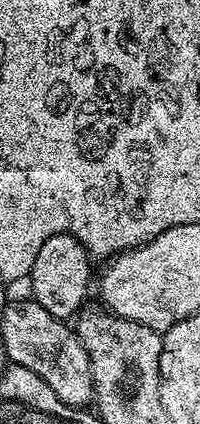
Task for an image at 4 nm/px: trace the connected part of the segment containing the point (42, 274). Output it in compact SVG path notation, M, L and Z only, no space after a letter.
M53 235L40 245L40 253L36 253L36 261L32 261L32 269L28 276L29 294L35 303L39 303L52 317L70 321L83 310L82 302L90 291L91 256L83 250L83 245L75 235Z

